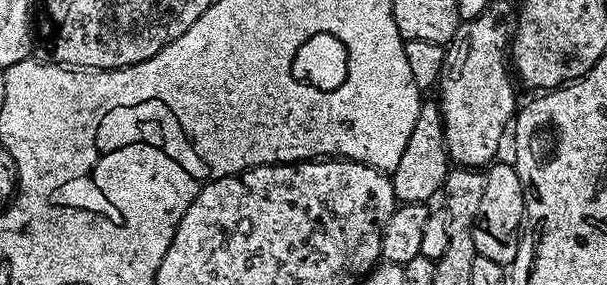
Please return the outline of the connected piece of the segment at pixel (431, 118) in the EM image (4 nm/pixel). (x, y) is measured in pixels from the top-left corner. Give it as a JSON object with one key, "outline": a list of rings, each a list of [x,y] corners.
{"outline":[[[423,102],[418,110],[416,125],[412,129],[412,137],[408,137],[408,145],[400,157],[400,165],[389,172],[390,184],[394,190],[394,198],[399,204],[431,202],[430,198],[441,192],[446,175],[452,170],[452,160],[446,148],[444,137],[444,121],[442,109],[437,102]]]}

